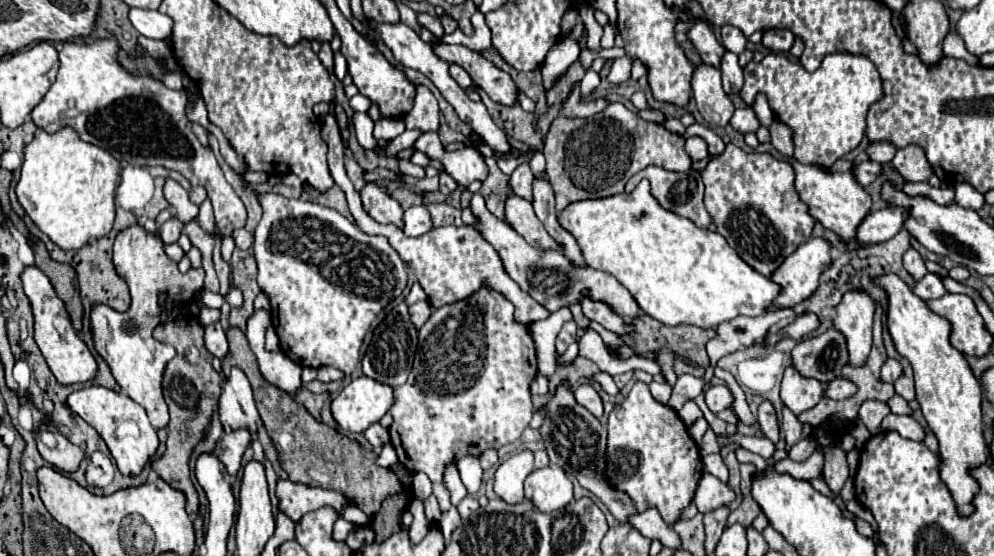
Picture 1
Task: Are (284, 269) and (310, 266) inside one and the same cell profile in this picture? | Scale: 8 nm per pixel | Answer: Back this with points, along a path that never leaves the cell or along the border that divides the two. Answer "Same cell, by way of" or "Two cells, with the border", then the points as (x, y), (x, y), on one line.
Same cell, by way of (293, 273)

